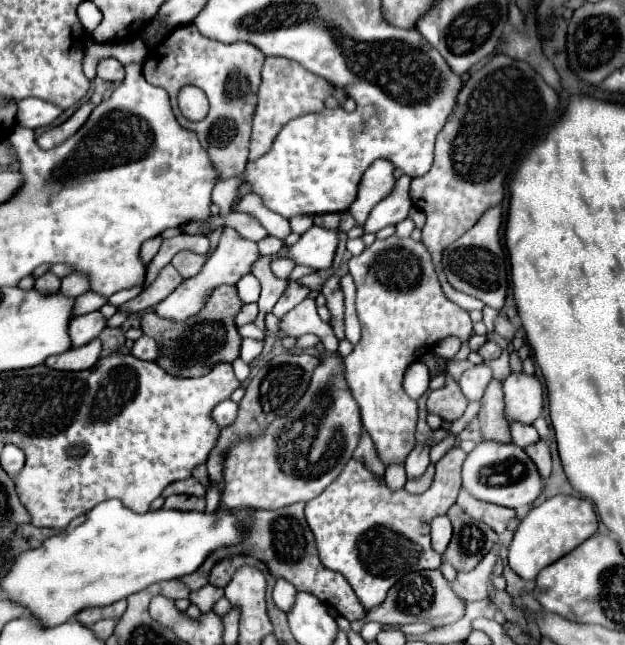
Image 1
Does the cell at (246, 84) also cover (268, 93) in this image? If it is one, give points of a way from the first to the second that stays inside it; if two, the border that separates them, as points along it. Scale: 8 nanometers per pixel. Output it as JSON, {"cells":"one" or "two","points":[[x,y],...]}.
{"cells":"two","points":[[250,161],[249,154],[252,134],[252,121],[258,104],[257,92],[259,91],[259,86],[262,82],[262,70]]}

